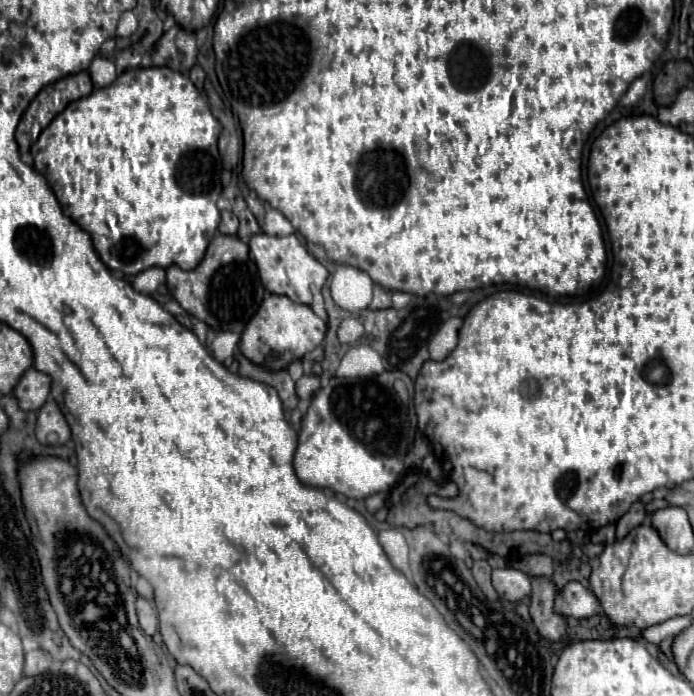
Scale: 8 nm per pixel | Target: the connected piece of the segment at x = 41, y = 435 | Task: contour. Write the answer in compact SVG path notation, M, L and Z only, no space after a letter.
M49 398L45 406L39 410L35 434L41 444L51 444L51 446L65 444L71 438L69 424L53 398Z

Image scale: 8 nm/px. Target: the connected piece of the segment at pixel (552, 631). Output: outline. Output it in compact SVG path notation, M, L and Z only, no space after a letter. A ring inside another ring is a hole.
M545 576L531 578L531 584L533 592L531 592L529 614L533 618L533 624L543 638L559 640L567 632L567 618L553 610L557 586L551 582L551 578Z

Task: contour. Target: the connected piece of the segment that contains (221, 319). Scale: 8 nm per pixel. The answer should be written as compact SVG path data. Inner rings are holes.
M219 234L209 242L203 262L195 270L181 270L179 266L167 268L167 286L175 300L195 318L213 330L231 330L241 334L243 326L253 318L263 300L263 286L255 262L249 258L249 246L237 236Z

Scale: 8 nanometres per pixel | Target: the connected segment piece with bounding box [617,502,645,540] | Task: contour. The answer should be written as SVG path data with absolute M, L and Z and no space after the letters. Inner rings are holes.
M635 502L635 504L629 508L629 512L617 522L617 538L619 538L619 540L625 538L635 526L643 524L643 520L645 520L645 506L643 506L641 502Z

